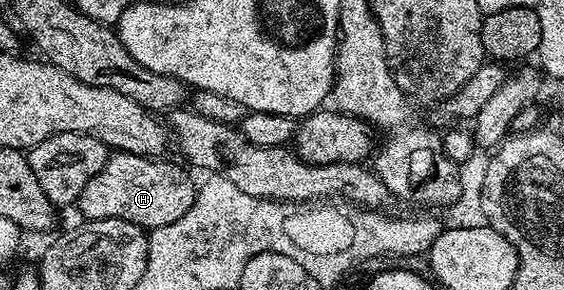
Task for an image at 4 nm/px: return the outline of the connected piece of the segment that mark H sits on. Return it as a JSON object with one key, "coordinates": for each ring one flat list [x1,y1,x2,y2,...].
{"coordinates":[[112,152,105,167,101,167,101,171,85,183,77,209,84,213,82,216,88,221,125,219,148,231,177,223,177,219,181,219,181,215,185,215,185,211,193,205,197,181,186,173,188,170,182,164,174,165,167,160]]}

